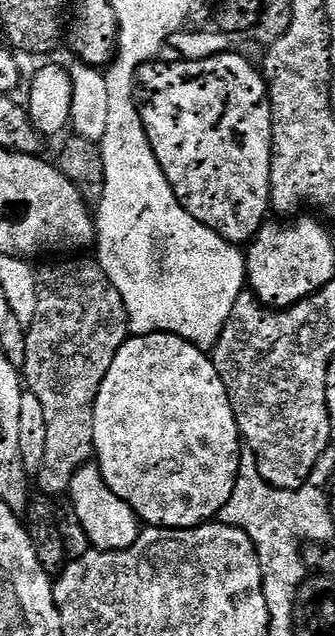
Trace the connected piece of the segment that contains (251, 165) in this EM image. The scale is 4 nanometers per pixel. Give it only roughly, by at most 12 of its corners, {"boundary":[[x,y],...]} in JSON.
{"boundary":[[235,52],[136,73],[186,212],[247,244],[270,214],[272,101]]}

